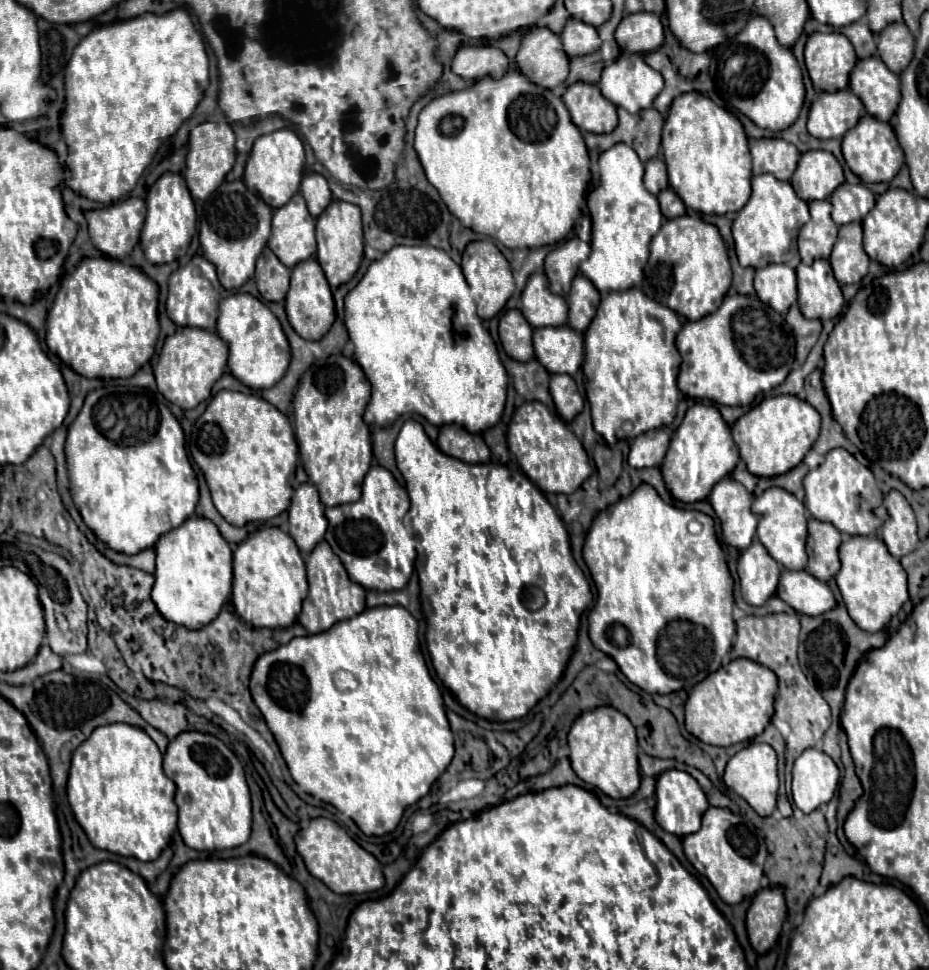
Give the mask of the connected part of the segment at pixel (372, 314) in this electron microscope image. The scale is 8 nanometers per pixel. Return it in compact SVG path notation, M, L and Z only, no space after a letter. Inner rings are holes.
M394 246L390 252L386 252L380 260L376 260L376 262L372 262L370 264L370 268L368 268L368 272L364 274L364 278L358 282L358 286L352 290L352 292L348 292L346 294L346 298L344 298L344 326L346 326L346 330L348 330L348 336L350 336L350 340L352 340L352 344L354 344L354 360L358 362L358 366L362 366L362 370L364 370L364 374L366 374L366 378L370 380L370 384L372 384L372 380L374 380L374 402L372 402L372 398L370 398L370 402L368 402L368 406L366 406L366 414L364 414L364 418L366 418L366 424L370 424L370 426L390 426L398 416L402 416L402 414L408 414L408 412L414 412L414 414L420 414L420 416L424 416L430 424L434 424L434 426L446 426L446 424L458 424L458 426L462 426L464 430L470 430L470 434L480 434L480 432L484 432L484 430L488 430L488 428L492 428L500 418L502 418L502 412L504 412L504 404L506 404L506 390L508 390L508 374L506 374L506 368L502 366L502 362L500 362L500 356L498 356L498 350L496 350L496 344L494 344L494 340L492 340L492 336L488 334L488 330L484 328L484 326L472 326L472 330L464 330L464 328L454 328L454 324L452 324L452 316L454 316L454 308L452 308L452 296L459 296L459 292L470 292L470 286L468 286L468 282L466 282L466 276L464 276L464 272L462 272L462 261L460 264L457 264L442 250L442 248L434 248L434 246Z

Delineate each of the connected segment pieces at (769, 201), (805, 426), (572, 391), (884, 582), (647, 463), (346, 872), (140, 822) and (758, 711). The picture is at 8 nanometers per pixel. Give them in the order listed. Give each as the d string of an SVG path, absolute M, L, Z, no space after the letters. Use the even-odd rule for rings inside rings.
M760 174L752 178L752 196L748 204L738 212L732 236L736 242L736 254L742 266L762 268L772 262L790 262L798 254L796 238L798 230L810 220L808 202L798 198L790 182L782 182L772 174Z
M774 396L762 400L732 426L740 458L754 476L780 476L796 468L812 448L820 432L820 414L796 396Z
M552 374L550 376L550 396L554 400L556 412L564 422L572 422L576 414L582 412L584 400L578 392L576 382L568 374Z
M852 536L850 540L842 542L840 562L842 568L836 574L836 584L850 618L854 618L854 624L860 630L870 634L880 632L908 600L906 572L902 564L886 550L886 544L878 536Z
M650 430L646 434L640 434L632 442L632 448L628 454L628 464L632 468L660 466L668 446L670 446L670 436L662 430Z
M314 818L308 828L296 834L294 842L310 874L326 882L326 886L330 886L330 890L336 894L362 894L380 890L384 886L380 862L370 852L360 848L336 822L328 818Z
M100 726L72 756L68 802L94 848L142 862L156 860L176 830L174 794L176 786L162 768L162 752L142 728Z
M738 658L696 684L686 700L686 730L714 746L730 746L762 734L774 714L776 674L752 660Z

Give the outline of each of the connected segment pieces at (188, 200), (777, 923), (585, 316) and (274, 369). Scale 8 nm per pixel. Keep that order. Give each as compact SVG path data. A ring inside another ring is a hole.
M172 172L162 174L156 180L156 184L148 190L146 206L148 206L148 216L140 234L140 246L146 258L152 264L168 264L186 254L192 234L196 230L196 208L184 178Z
M778 886L764 888L754 896L746 914L746 928L756 954L766 954L776 944L784 918L786 902Z
M576 276L568 294L568 326L572 330L584 332L594 318L598 302L600 292L594 288L594 284L584 276Z
M232 294L220 302L220 316L216 324L218 336L228 344L228 368L234 378L252 390L264 390L274 386L286 366L290 364L290 344L278 322L266 304L250 294Z

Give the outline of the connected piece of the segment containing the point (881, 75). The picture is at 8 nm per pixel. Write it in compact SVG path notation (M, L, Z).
M876 56L858 60L850 74L850 90L862 100L866 112L882 122L888 122L898 108L898 76Z

